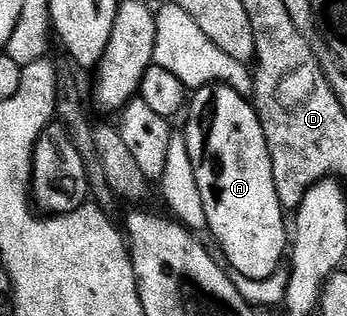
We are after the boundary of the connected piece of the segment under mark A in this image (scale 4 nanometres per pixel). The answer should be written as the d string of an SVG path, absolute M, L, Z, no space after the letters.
M206 85L203 89L197 89L191 94L190 105L192 109L187 114L188 126L182 130L184 142L188 144L190 151L190 159L194 163L194 179L198 179L198 192L202 195L202 207L206 207L206 229L212 232L214 240L220 244L220 249L224 252L223 260L230 266L233 274L245 277L251 281L261 281L270 275L274 275L276 269L281 268L283 259L286 257L286 250L290 245L290 229L284 226L284 216L286 210L284 204L278 199L278 191L274 187L274 171L272 170L272 152L268 149L266 143L266 135L262 131L262 123L260 122L260 114L256 111L256 106L245 94L234 91L229 85Z

